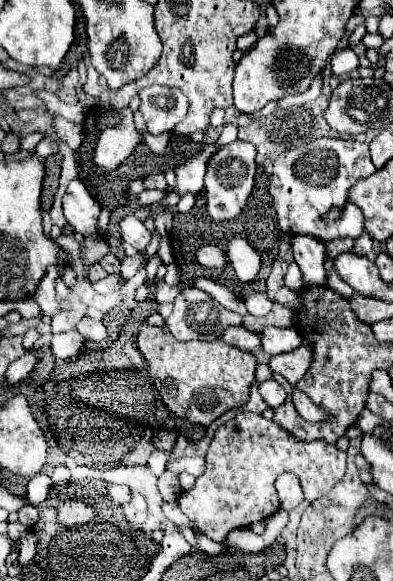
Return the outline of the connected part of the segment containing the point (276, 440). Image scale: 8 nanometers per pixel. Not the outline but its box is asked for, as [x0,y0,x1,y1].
[178,412,346,542]

